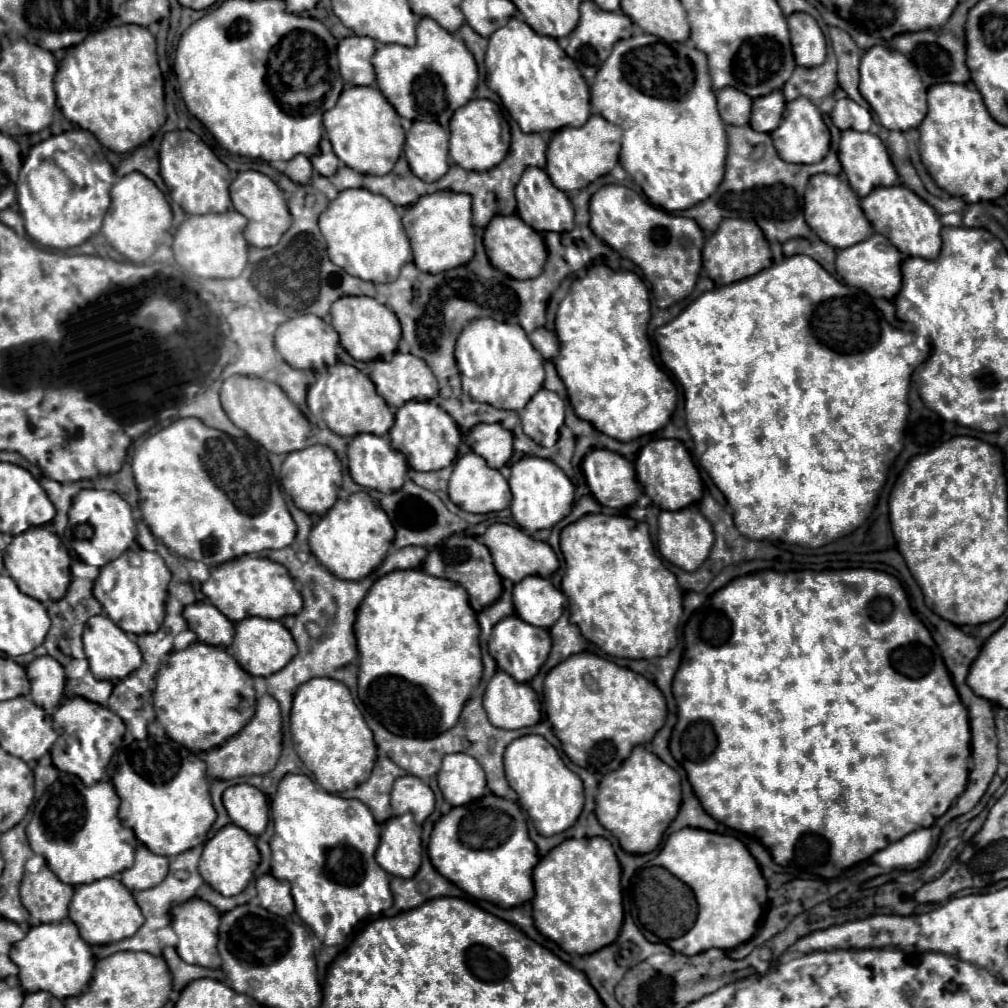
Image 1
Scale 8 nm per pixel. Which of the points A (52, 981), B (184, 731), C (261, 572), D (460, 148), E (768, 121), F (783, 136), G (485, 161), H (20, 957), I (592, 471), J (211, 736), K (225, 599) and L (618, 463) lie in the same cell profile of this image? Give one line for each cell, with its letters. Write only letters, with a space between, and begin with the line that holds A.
A H
B J
C K
D G
E
F
I L

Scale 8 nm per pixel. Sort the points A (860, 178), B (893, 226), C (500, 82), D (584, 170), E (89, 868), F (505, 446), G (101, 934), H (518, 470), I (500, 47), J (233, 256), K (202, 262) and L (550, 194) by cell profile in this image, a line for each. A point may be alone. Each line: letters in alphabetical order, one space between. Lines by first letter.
A
B
C I
D
E
F
G
H
J K
L

